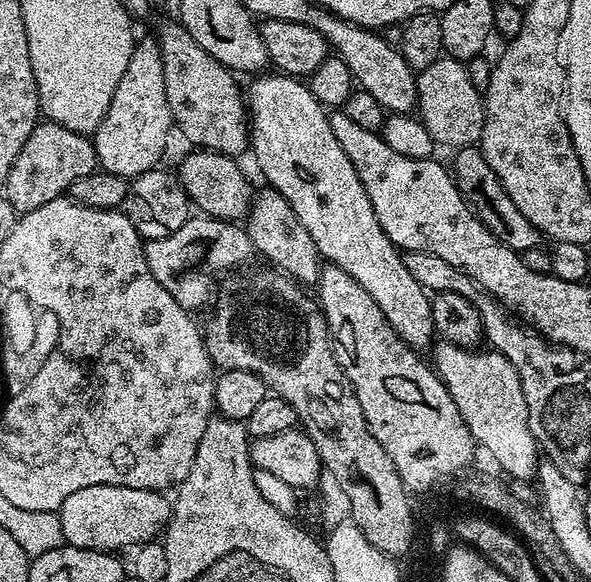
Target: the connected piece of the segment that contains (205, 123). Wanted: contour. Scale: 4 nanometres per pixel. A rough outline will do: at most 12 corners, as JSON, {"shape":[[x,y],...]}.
{"shape":[[160,21],[165,97],[196,148],[242,156],[249,112],[236,76]]}

